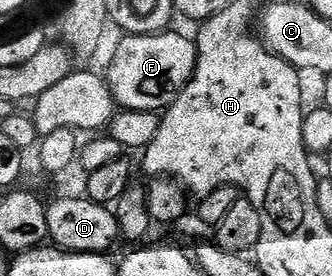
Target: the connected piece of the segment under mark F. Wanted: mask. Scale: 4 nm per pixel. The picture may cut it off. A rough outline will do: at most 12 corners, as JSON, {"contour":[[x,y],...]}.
{"contour":[[126,34],[104,77],[122,110],[165,111],[195,39]]}

